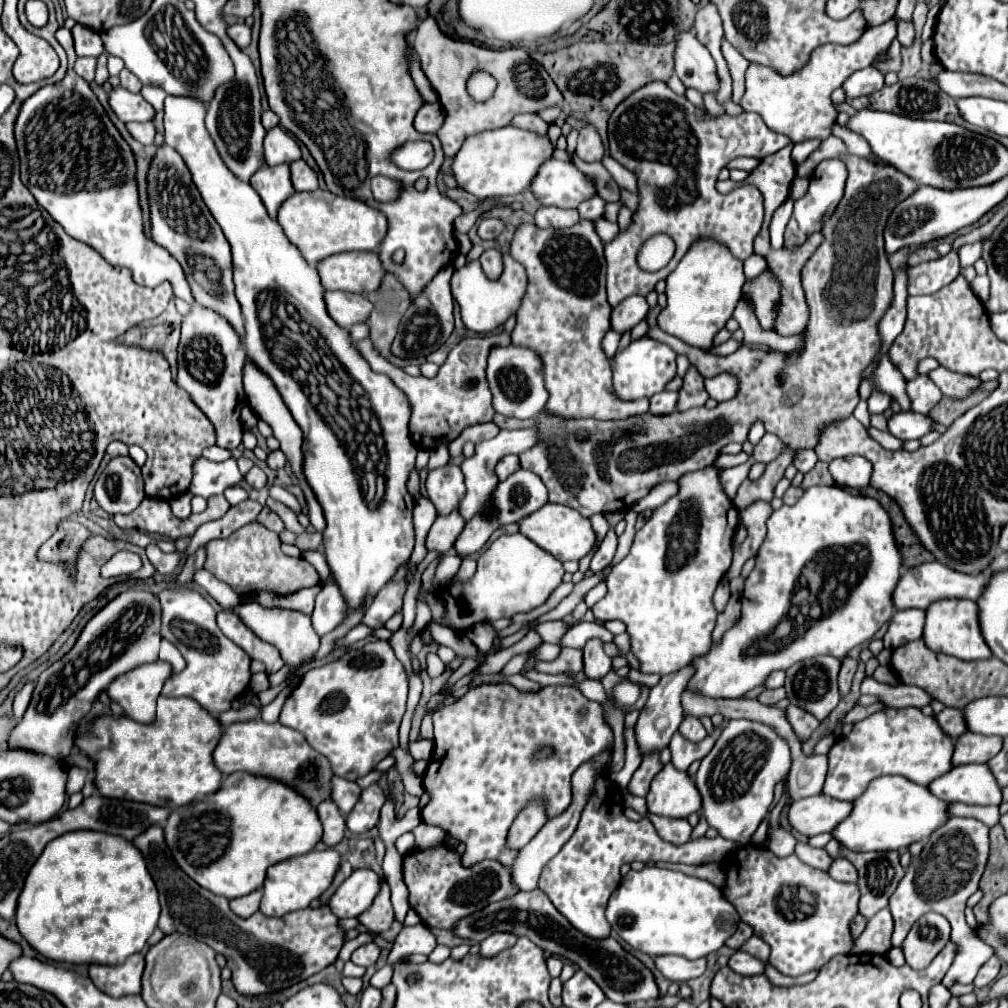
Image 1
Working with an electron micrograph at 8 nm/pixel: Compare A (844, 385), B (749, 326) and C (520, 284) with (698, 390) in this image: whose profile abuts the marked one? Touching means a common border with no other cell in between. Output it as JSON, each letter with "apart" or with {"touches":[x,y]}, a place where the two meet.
{"A":{"touches":[689,409]},"B":"apart","C":"apart"}

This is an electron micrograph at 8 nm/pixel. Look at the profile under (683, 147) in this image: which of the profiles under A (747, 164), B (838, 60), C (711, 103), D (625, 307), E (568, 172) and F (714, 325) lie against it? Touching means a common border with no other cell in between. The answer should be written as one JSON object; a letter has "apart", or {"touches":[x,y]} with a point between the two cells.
{"A":{"touches":[743,156]},"B":{"touches":[766,124]},"C":{"touches":[713,115]},"D":{"touches":[627,297]},"E":"apart","F":{"touches":[711,238]}}

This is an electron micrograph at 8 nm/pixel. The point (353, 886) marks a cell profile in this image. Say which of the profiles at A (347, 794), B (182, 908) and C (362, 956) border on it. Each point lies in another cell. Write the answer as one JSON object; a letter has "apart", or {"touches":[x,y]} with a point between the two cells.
{"A":"apart","B":{"touches":[332,911]},"C":"apart"}

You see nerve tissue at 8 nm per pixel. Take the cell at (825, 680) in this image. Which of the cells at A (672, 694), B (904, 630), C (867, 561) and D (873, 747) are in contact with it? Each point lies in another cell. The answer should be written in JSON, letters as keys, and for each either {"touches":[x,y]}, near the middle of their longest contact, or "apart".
{"A":"apart","B":"apart","C":{"touches":[813,657]},"D":"apart"}

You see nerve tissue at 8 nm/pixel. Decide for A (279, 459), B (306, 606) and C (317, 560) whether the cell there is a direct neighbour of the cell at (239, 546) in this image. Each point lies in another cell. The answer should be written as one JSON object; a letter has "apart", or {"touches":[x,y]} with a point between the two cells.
{"A":"apart","B":{"touches":[279,595]},"C":{"touches":[312,567]}}

